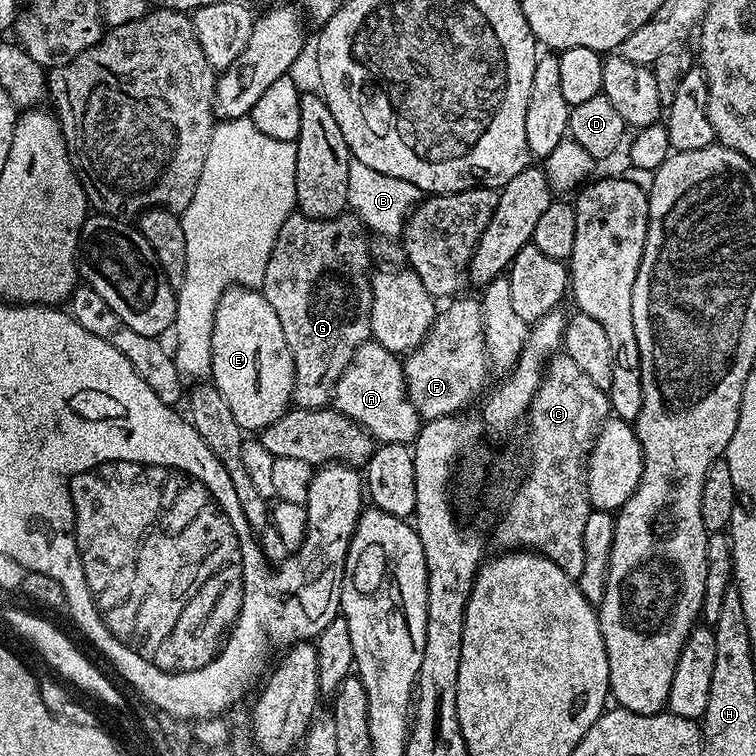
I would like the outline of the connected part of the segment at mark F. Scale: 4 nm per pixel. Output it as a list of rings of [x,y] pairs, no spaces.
[[[456,298],[451,301],[448,309],[437,311],[436,320],[432,328],[426,334],[426,338],[417,348],[407,353],[403,361],[404,381],[408,387],[408,397],[416,408],[421,421],[437,420],[443,416],[455,417],[480,391],[488,380],[488,368],[490,361],[488,351],[484,345],[484,311],[480,308],[480,300],[460,300]]]

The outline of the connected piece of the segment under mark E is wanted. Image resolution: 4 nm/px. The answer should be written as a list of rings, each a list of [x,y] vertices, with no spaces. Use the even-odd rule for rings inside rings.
[[[232,286],[222,294],[218,302],[218,310],[214,314],[214,334],[212,335],[211,383],[222,398],[230,405],[234,413],[234,422],[245,433],[256,434],[261,428],[270,426],[270,422],[278,422],[293,403],[294,390],[294,358],[290,354],[290,346],[286,342],[286,334],[282,330],[282,322],[278,322],[278,314],[270,302],[266,302],[263,291],[256,292],[252,286]]]

